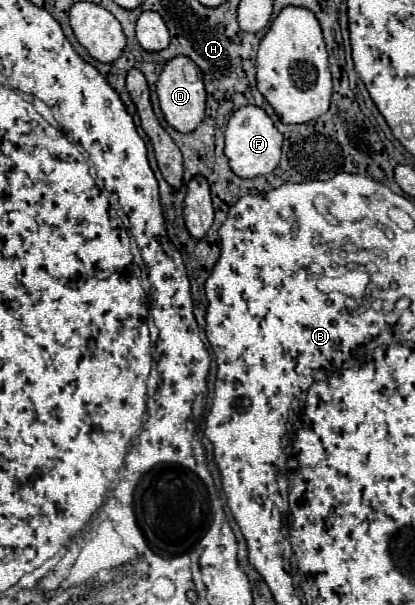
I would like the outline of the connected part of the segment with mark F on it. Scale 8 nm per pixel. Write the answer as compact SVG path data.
M244 106L236 110L226 126L226 144L224 154L228 158L228 164L232 172L240 178L256 178L270 174L278 168L280 162L280 146L282 146L282 134L276 130L270 116L260 110L258 106Z

